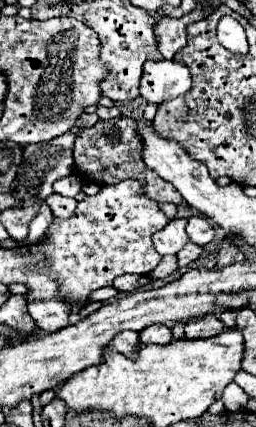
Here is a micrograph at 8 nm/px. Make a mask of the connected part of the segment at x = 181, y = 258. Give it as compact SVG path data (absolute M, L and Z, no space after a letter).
M188 241L186 247L178 253L178 267L186 267L186 265L190 265L192 261L196 261L196 259L202 255L202 251L204 251L204 249L202 249L200 245Z

